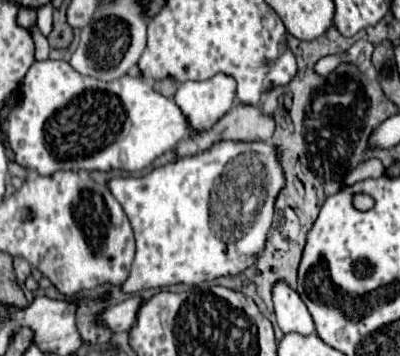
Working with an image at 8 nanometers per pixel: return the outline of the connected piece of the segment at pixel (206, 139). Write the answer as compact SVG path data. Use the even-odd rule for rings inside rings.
M233 106L209 132L195 134L185 138L177 152L181 156L191 156L211 148L217 142L233 140L233 142L269 142L275 124L269 116L261 114L255 106Z

